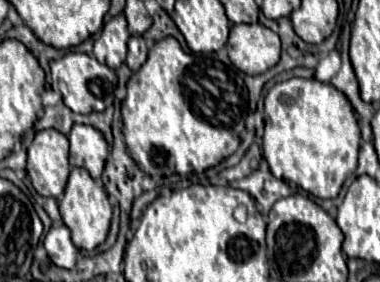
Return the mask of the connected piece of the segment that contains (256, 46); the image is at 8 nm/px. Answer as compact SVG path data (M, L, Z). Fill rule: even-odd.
M233 24L227 52L235 68L245 74L263 74L279 62L279 36L263 24Z

